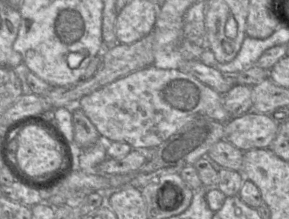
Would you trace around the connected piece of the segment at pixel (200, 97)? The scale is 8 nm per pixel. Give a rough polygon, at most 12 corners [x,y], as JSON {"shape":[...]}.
{"shape":[[153,65],[83,96],[104,141],[157,148],[221,93]]}

